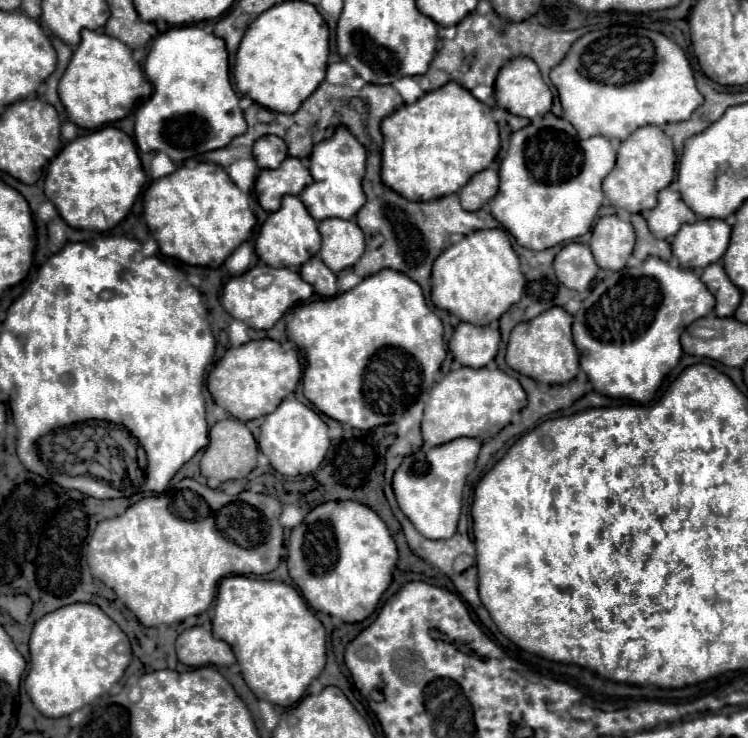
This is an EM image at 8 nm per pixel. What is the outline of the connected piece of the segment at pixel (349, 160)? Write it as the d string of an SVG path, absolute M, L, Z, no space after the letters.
M337 126L331 138L325 138L313 146L309 158L309 172L315 182L307 186L299 194L299 198L317 222L325 218L351 220L361 210L361 206L367 202L361 186L365 176L365 164L367 164L367 150L347 126Z

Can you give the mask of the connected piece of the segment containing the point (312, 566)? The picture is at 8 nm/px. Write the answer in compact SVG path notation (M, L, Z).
M359 502L319 504L289 536L287 568L303 598L311 608L349 624L363 622L377 610L383 592L393 582L397 562L399 554L389 528Z

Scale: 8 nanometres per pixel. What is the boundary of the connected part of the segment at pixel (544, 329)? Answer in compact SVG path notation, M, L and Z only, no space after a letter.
M555 306L541 316L521 322L513 328L507 346L507 364L523 376L529 376L543 384L565 384L573 380L579 372L577 350L573 348L571 338L571 324L573 316L563 308Z

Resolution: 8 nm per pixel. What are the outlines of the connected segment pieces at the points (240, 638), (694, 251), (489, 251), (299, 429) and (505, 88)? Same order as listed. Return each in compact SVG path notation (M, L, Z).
M227 576L219 584L213 636L225 640L241 666L251 692L277 706L295 706L309 684L321 674L327 660L325 628L301 594L283 582L249 576Z
M711 218L683 224L681 232L671 240L671 248L681 268L695 270L719 262L731 238L731 226L725 220Z
M499 228L469 232L461 242L445 248L433 264L431 278L433 304L441 310L449 310L461 322L477 326L489 324L489 318L499 320L515 302L519 302L525 290L525 276L519 258L507 232Z
M283 400L275 412L267 414L257 442L261 452L271 460L271 466L283 476L315 472L329 450L327 424L299 400Z
M519 56L505 64L495 80L497 106L515 116L535 118L551 110L551 90L543 82L537 64Z

